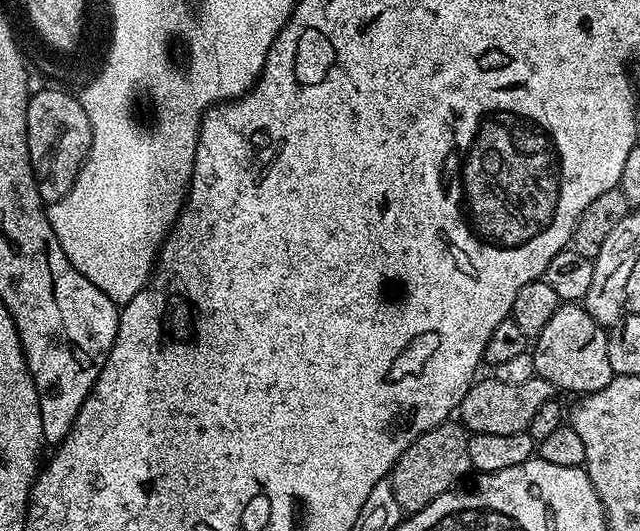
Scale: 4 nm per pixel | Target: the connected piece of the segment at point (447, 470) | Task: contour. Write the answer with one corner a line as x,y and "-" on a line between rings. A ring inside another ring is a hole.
448,421
439,427
425,432
395,463
389,476
393,485
393,497
397,497
397,505
401,505
404,513
414,513
425,509
437,497
446,491
458,488
473,468
469,461
469,432
462,422

